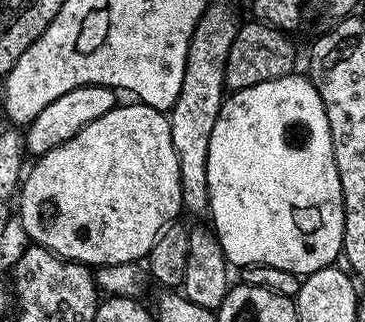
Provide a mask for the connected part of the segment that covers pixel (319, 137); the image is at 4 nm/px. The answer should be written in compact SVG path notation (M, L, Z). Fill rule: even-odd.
M291 74L281 76L272 82L260 82L251 88L240 88L231 91L223 99L222 109L216 118L216 126L212 129L212 142L208 142L208 190L210 191L210 207L208 216L214 219L212 231L218 237L222 253L226 255L231 265L249 266L263 264L276 266L276 270L288 270L300 278L311 276L316 270L324 270L335 263L334 260L343 255L342 239L344 238L344 202L342 201L342 187L340 174L336 170L336 158L332 150L332 134L328 130L328 114L324 114L324 102L310 81L309 75ZM290 128L303 128L306 131L306 140L293 144L286 135Z

